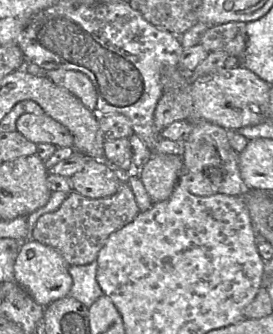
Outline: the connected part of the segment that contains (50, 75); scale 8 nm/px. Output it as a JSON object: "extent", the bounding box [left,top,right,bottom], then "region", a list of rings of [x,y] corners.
{"extent":[44,70,97,115],"region":[[[48,70],[44,75],[53,83],[61,86],[75,95],[85,107],[96,115],[97,93],[91,80],[82,72],[76,70]]]}

